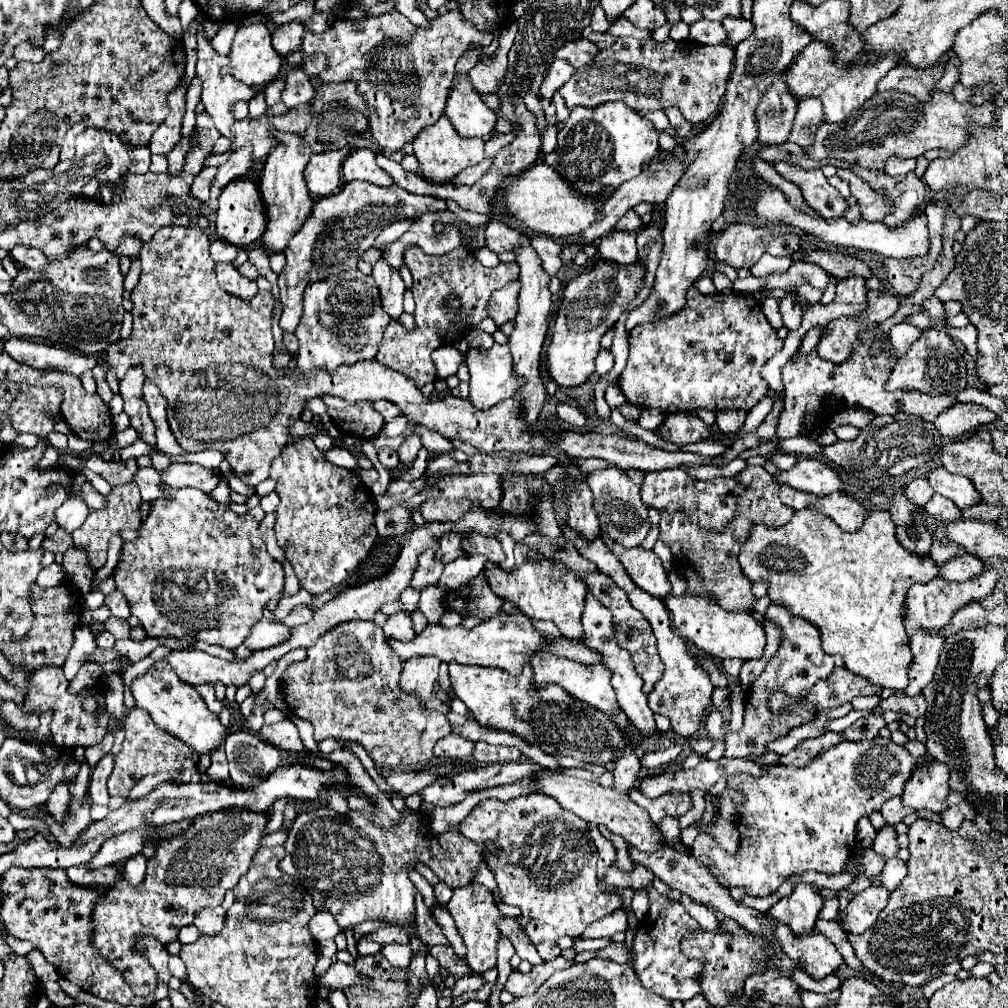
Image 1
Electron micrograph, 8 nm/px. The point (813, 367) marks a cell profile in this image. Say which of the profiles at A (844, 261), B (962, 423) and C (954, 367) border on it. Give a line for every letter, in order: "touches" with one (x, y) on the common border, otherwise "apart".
A: apart
B: touches (945, 410)
C: touches (912, 389)

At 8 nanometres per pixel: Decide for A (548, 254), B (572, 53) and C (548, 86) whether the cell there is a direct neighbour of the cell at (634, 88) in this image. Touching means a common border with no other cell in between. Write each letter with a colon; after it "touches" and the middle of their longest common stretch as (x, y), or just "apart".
A: apart
B: touches (590, 63)
C: touches (567, 80)

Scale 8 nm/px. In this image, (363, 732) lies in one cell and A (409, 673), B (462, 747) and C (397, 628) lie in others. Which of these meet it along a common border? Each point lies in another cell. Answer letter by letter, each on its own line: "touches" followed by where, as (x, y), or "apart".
A: touches (399, 686)
B: touches (437, 740)
C: touches (385, 632)

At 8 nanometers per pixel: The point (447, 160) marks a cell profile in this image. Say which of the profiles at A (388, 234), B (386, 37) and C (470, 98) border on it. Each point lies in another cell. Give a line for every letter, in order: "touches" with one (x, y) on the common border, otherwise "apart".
A: apart
B: touches (425, 127)
C: touches (457, 131)

